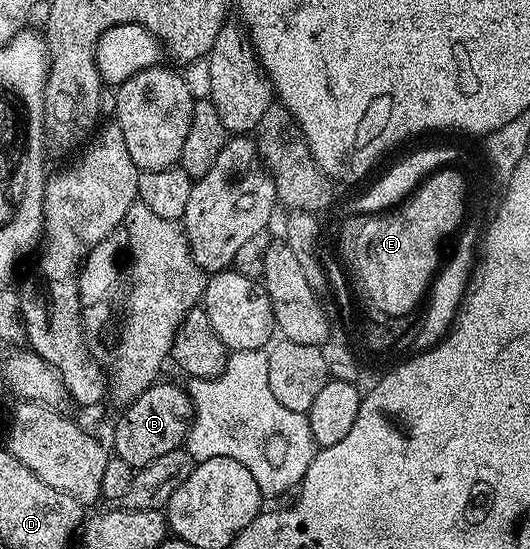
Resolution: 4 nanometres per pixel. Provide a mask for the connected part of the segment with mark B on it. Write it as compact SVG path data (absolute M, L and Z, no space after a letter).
M157 381L133 402L127 403L123 407L124 415L116 422L111 442L114 454L126 460L133 468L150 464L171 450L181 449L188 436L188 428L192 424L192 399L183 385L174 386L164 381Z

